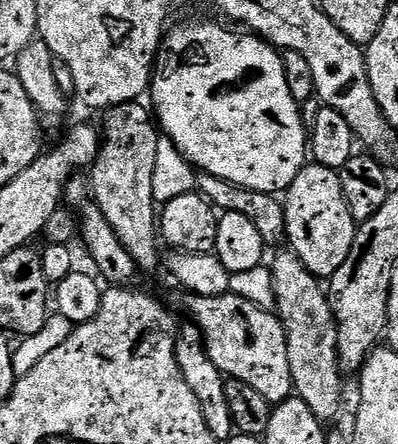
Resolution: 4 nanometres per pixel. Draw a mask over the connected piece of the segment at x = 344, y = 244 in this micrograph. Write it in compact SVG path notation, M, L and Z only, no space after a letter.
M305 165L298 173L298 177L294 177L294 181L288 186L282 202L286 217L286 239L289 244L292 242L291 250L304 262L310 274L321 281L331 280L332 274L341 267L352 252L358 230L357 221L346 205L339 174L329 167Z

